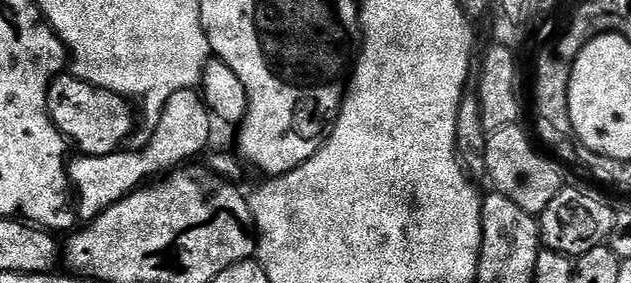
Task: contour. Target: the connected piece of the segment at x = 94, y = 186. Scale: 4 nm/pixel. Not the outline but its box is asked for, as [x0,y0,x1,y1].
[67,88,213,222]

